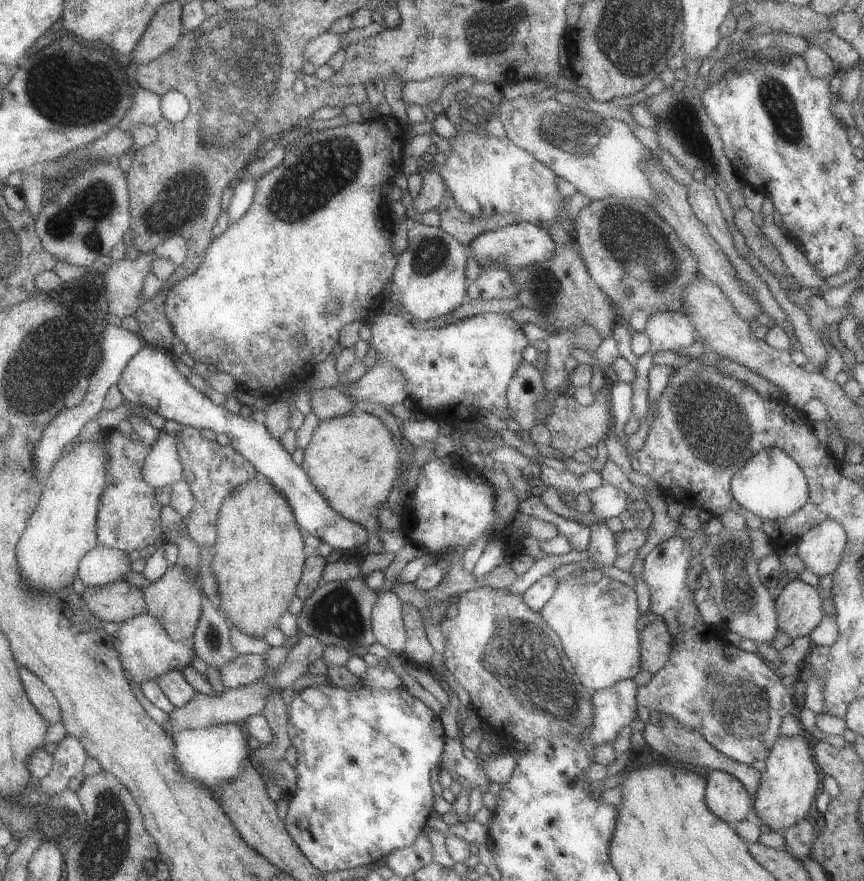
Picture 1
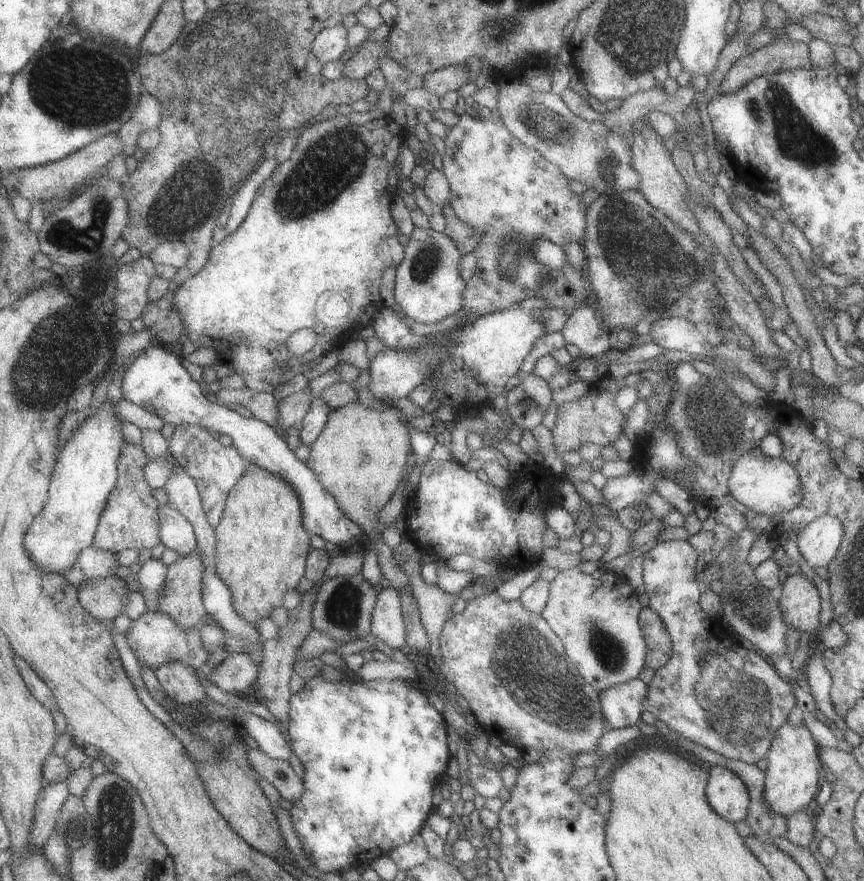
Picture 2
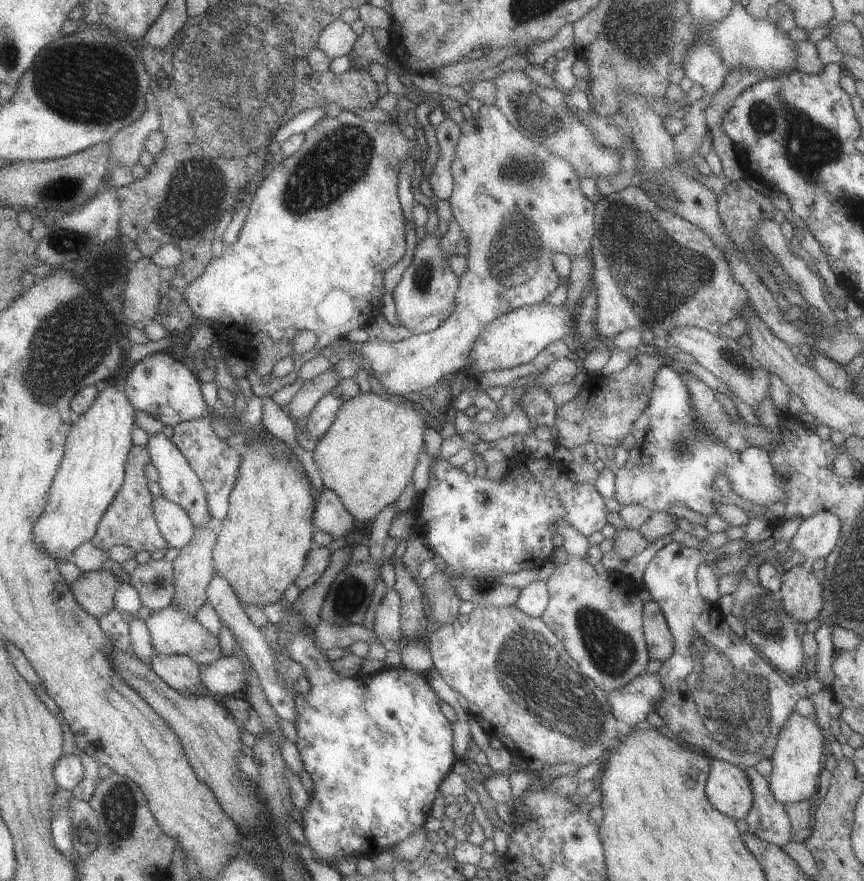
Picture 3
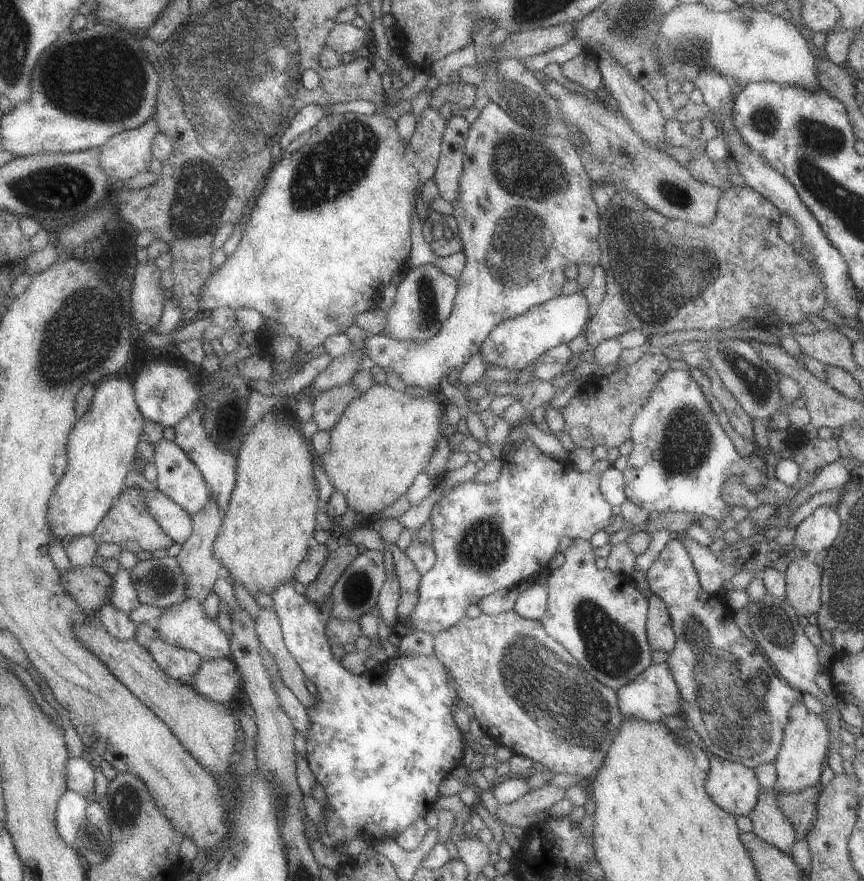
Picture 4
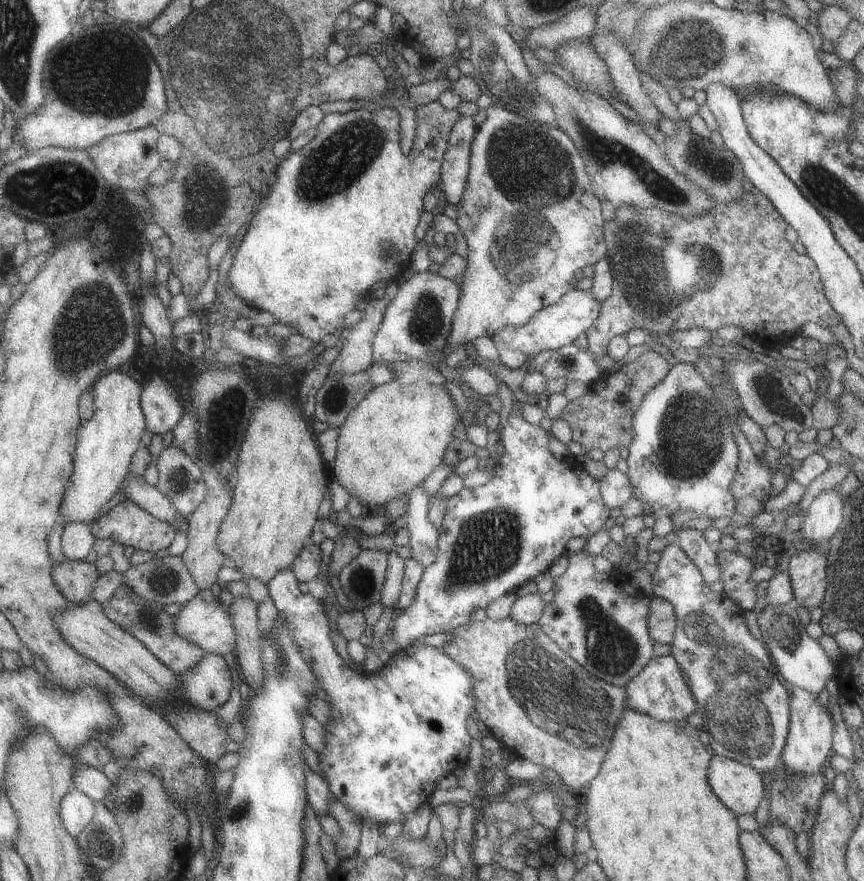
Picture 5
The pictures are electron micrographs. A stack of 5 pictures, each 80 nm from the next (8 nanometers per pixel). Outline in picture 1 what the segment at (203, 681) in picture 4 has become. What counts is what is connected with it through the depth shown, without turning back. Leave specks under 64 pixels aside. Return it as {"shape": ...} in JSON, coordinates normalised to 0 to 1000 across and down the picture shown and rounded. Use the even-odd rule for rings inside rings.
{"shape":[[[274,743],[255,758],[255,772],[259,782],[280,780],[304,768],[309,758],[307,743]]]}

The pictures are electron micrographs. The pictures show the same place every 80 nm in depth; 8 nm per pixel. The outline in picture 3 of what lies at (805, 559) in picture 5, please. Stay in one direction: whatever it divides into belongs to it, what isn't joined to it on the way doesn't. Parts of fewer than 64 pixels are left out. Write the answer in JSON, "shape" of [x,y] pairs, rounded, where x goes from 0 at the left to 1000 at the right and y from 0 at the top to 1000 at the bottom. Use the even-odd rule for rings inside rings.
{"shape":[[[935,640],[916,644],[905,654],[902,674],[906,690],[920,706],[934,707],[947,701],[951,691],[951,665]]]}

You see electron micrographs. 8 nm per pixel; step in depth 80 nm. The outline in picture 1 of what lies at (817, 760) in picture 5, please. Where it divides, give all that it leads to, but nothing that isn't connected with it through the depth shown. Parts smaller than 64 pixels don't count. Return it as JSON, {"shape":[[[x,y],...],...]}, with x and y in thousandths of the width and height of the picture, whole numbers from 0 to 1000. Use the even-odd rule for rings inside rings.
{"shape":[[[926,834],[918,838],[904,835],[897,839],[884,863],[885,873],[880,879],[875,904],[870,918],[882,941],[904,947],[910,940],[936,930],[936,919],[942,910],[948,879],[941,867],[940,852],[936,851],[932,838]]]}

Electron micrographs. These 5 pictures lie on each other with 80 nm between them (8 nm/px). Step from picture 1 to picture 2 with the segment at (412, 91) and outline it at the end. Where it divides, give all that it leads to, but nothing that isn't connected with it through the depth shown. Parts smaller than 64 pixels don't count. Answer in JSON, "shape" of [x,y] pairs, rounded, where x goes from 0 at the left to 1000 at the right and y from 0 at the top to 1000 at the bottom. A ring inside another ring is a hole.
{"shape":[[[541,73],[516,75],[490,85],[488,100],[506,110],[528,103],[541,89]]]}

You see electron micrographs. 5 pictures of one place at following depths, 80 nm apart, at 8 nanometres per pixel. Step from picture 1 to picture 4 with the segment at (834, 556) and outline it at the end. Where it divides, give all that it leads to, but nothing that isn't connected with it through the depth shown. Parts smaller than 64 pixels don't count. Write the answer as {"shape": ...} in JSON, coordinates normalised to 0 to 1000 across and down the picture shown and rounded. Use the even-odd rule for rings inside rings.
{"shape":[[[948,574],[919,602],[917,619],[936,631],[957,624],[971,604],[972,588],[964,575]]]}

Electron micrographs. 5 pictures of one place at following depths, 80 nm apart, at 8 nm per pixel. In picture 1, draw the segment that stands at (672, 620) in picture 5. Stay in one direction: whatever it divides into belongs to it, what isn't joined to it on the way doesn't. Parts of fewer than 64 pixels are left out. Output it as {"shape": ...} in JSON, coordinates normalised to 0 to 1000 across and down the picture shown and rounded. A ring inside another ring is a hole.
{"shape":[[[758,696],[741,698],[736,714],[741,736],[740,756],[756,766],[772,751],[778,740],[778,722],[769,704]]]}

